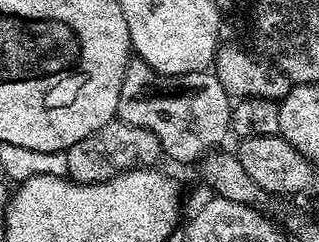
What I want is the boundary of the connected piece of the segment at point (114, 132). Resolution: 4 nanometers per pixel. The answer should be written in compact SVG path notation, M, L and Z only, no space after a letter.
M117 120L104 124L104 128L96 128L92 136L84 136L84 140L72 144L65 154L67 175L76 182L106 182L126 170L153 167L157 163L154 161L163 157L160 140L156 140L151 130Z

